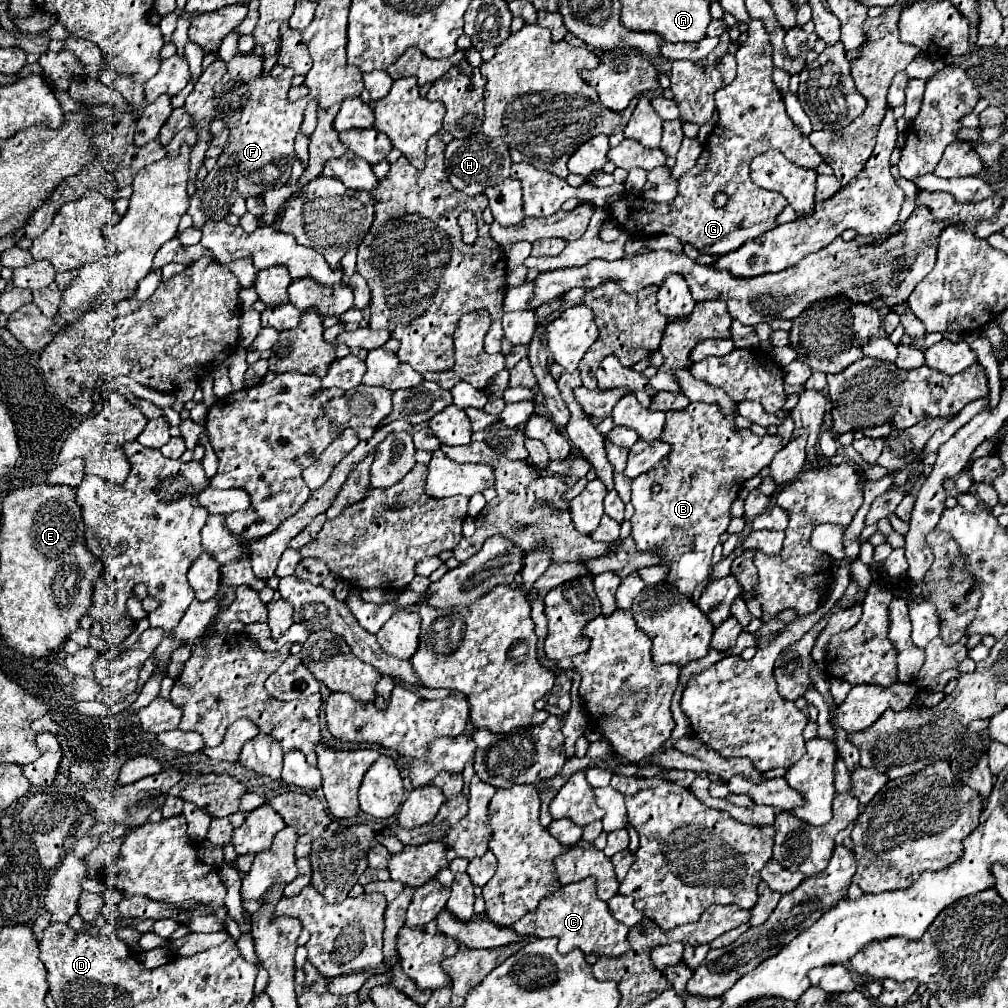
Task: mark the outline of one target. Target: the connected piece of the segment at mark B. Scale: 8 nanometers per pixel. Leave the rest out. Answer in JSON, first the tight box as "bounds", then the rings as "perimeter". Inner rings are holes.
{"bounds":[630,402,782,598],"perimeter":[[[690,402],[682,412],[676,412],[676,410],[666,412],[664,434],[660,440],[672,446],[672,454],[668,454],[668,458],[660,466],[634,478],[632,482],[634,516],[630,518],[630,524],[632,524],[630,536],[636,542],[638,550],[658,554],[664,560],[662,566],[670,568],[666,582],[674,584],[680,594],[690,598],[694,588],[710,574],[712,550],[718,544],[720,534],[726,532],[726,526],[730,522],[728,510],[732,500],[736,498],[736,492],[740,490],[744,480],[756,476],[760,468],[772,462],[774,454],[782,448],[782,440],[780,436],[770,436],[770,434],[756,436],[750,430],[734,432],[734,418],[722,418],[716,406],[704,406],[698,402]],[[654,482],[660,484],[662,488],[660,492],[650,490]]]}

